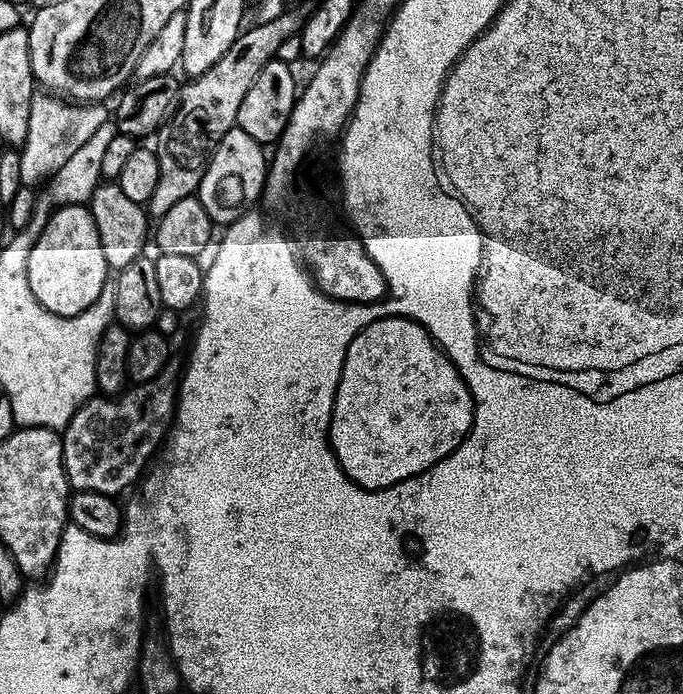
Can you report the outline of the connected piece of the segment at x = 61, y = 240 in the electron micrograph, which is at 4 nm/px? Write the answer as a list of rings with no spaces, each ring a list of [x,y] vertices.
[[[71,204],[52,215],[38,242],[30,250],[28,281],[34,298],[59,316],[82,314],[102,294],[102,286],[110,279],[106,254],[98,242],[98,226],[94,226],[91,207]]]

